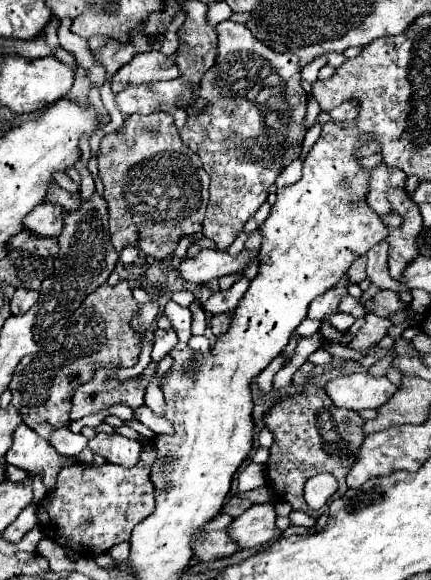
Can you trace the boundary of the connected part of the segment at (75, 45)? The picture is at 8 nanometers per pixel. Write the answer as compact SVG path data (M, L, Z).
M63 19L59 29L57 29L57 37L59 37L59 45L67 51L71 51L75 55L77 65L83 65L85 69L95 65L95 57L87 45L87 41L83 41L79 35L71 33L71 19Z

